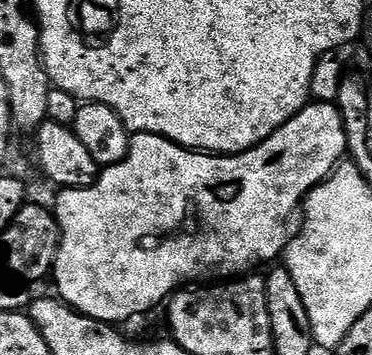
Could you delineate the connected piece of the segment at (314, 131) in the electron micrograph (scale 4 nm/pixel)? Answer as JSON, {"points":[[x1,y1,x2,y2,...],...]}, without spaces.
{"points":[[314,101,306,104,295,117,288,119,288,123,278,126,276,132,268,139,264,139,259,145,243,153,215,155,185,149,182,145,177,145,175,141,170,141,167,137,161,137,155,133,133,134,128,155,119,165,105,166,99,172,98,180,87,189,63,188,59,192,62,194,55,199,54,205,52,204,52,212,58,221,58,230,62,232,52,270,52,281,58,284,57,296,71,309,77,309,85,317,107,323,119,323,118,321,126,321,129,317,138,317,141,313,148,312,153,305,160,304,161,306,171,294,183,287,190,287,195,283,222,283,227,279,237,279,257,270,254,269,257,265,269,266,274,263,269,263,269,261,274,261,277,257,279,260,294,240,296,230,300,225,299,213,306,197,321,181,325,181,343,160,344,131,345,127,338,106,334,103]]}

